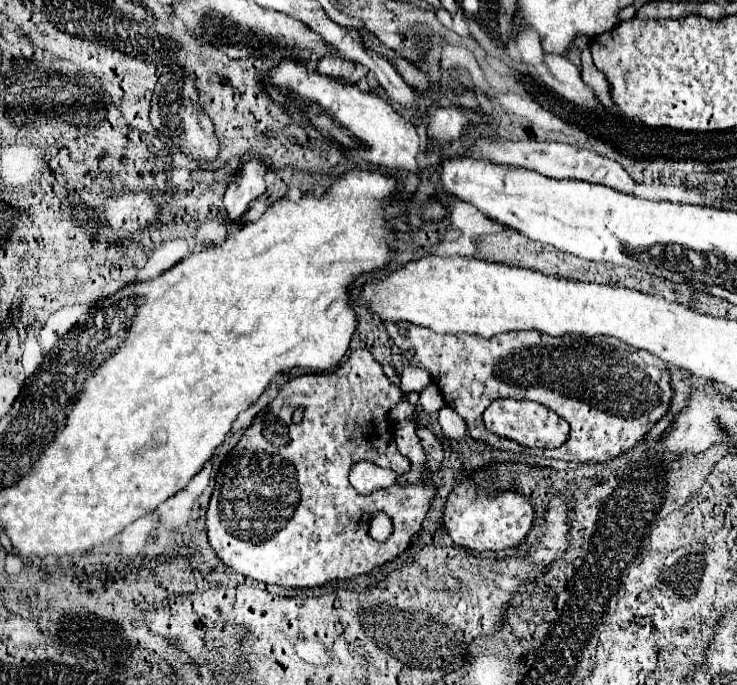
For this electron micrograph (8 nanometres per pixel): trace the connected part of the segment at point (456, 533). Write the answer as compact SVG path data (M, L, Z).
M463 474L459 478L459 484L447 498L443 520L455 544L475 552L499 552L517 546L527 536L533 524L533 506L517 492L503 492L493 498L479 498L475 492L475 484L469 480L467 474Z

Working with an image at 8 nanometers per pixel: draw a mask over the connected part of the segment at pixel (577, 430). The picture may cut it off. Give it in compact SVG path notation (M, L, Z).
M385 322L387 334L399 346L401 352L415 350L413 364L429 372L431 380L439 388L447 406L451 406L467 424L467 434L475 440L487 442L499 450L519 452L519 444L509 438L499 438L497 434L487 434L483 426L483 410L495 398L517 398L517 400L533 400L543 406L553 408L555 414L565 418L571 426L569 440L555 450L543 450L543 456L567 462L607 462L629 448L633 448L667 412L671 400L669 372L663 360L649 354L647 350L635 350L621 340L611 336L547 336L537 330L529 332L507 332L493 338L481 338L475 334L435 334L429 328L407 324L407 338L399 336L399 328L403 322Z

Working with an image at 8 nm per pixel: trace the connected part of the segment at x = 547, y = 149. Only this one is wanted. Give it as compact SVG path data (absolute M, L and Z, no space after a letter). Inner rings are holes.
M477 138L475 154L481 158L487 158L495 164L507 164L517 168L535 170L547 178L553 180L583 180L591 184L609 186L617 192L629 194L637 184L635 180L623 170L621 164L599 156L593 150L585 148L571 148L571 144L559 144L559 142L537 142L537 140L525 140L525 142L503 142L503 140L491 140L491 138Z

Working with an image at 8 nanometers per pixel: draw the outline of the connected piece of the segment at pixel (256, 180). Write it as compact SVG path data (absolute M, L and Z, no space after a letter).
M251 158L241 166L237 176L229 182L225 192L225 208L233 220L241 218L249 202L259 198L267 190L265 176L269 172L271 168L267 164L263 164L259 158Z

